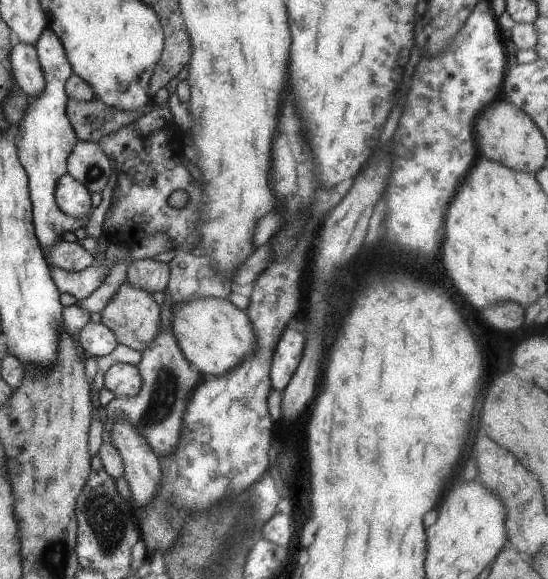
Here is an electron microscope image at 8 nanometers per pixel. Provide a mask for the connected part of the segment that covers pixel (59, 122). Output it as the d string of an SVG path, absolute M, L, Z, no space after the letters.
M48 27L41 32L34 48L43 78L45 78L45 86L43 86L41 94L27 97L27 106L23 108L23 114L17 120L17 134L14 138L17 160L27 174L35 238L42 250L49 250L49 246L62 241L63 233L73 233L76 229L84 228L89 215L83 216L83 218L69 218L69 215L63 214L57 208L55 198L53 198L57 178L61 178L66 173L66 156L78 140L66 115L66 104L69 98L65 94L65 80L73 72L65 58L65 50L63 50L59 38Z

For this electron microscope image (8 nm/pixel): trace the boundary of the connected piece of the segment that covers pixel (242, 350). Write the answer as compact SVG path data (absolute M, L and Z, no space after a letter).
M193 298L193 300L185 299L184 302L175 303L171 307L170 322L182 356L193 368L197 368L198 374L203 374L203 378L204 376L221 376L225 370L231 370L255 350L255 334L253 334L249 318L245 311L239 310L227 298Z

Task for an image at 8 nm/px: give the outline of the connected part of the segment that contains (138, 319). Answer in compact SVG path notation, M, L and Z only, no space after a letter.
M127 279L117 288L117 292L107 302L107 306L99 311L100 322L113 332L116 342L137 350L137 352L143 352L145 346L149 346L149 342L157 336L159 314L159 305L153 301L152 293L146 289L131 286Z

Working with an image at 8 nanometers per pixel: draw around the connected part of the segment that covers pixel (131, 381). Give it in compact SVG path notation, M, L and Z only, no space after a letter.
M115 363L103 375L103 384L113 397L131 397L140 389L138 368L128 363Z

